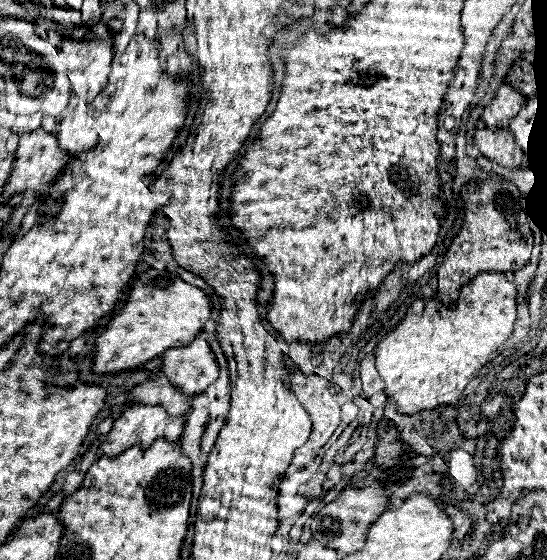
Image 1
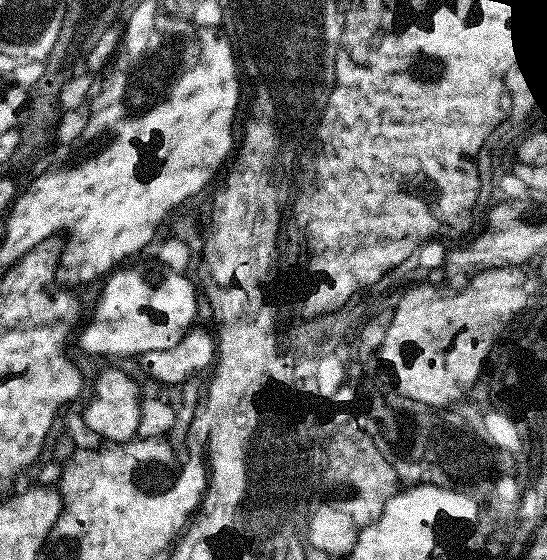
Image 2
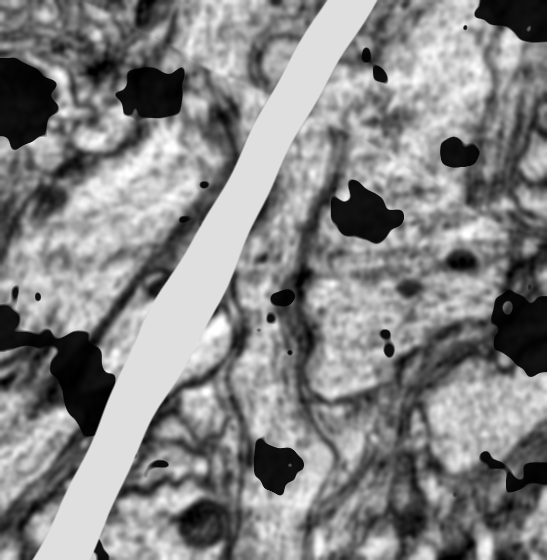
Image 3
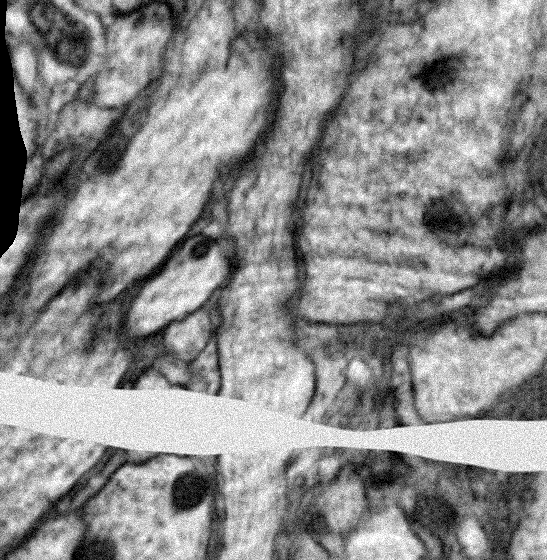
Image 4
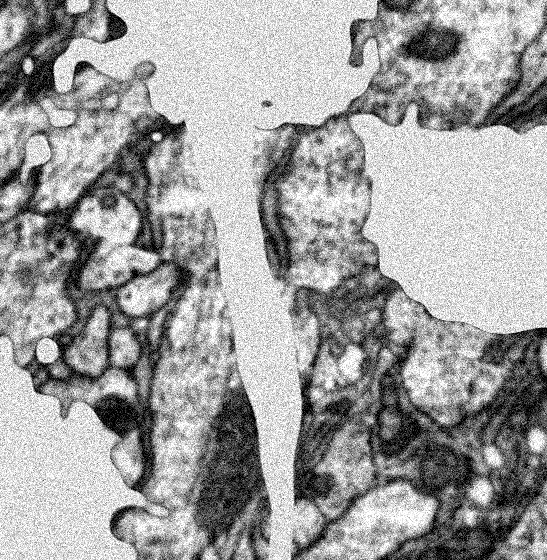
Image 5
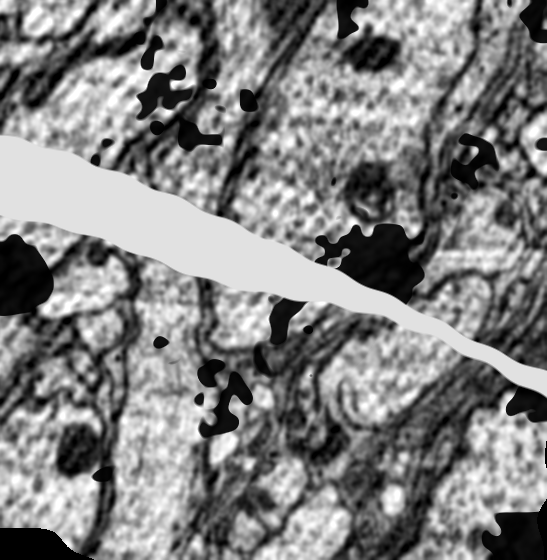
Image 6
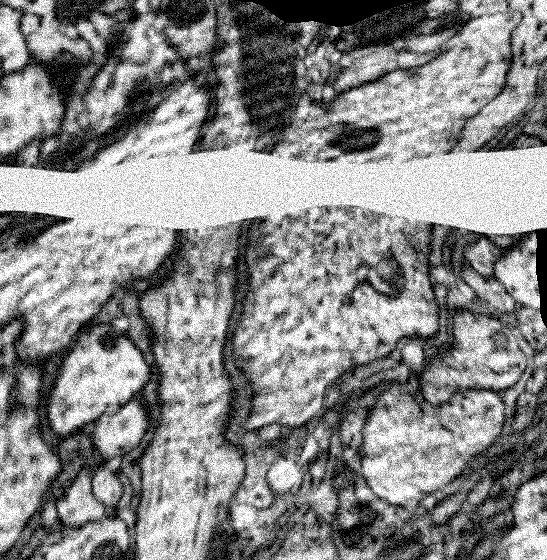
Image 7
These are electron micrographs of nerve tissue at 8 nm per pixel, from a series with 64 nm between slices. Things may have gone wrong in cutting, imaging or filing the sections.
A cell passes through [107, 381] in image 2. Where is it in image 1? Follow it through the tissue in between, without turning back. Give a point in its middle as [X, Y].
[140, 425]

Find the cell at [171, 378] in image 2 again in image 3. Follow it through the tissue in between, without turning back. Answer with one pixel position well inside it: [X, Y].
[204, 413]

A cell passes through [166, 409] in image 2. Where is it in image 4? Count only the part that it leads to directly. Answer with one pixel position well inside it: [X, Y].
[169, 365]

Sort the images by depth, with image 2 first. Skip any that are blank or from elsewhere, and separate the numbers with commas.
2, 5, 7, 6, 4, 1, 3

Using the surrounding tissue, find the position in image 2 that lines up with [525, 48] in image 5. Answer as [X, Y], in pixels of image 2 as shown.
[501, 73]

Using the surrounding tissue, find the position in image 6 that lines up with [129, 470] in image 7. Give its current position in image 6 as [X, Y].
[115, 361]

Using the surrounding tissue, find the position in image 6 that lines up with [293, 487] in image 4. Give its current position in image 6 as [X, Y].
[202, 481]

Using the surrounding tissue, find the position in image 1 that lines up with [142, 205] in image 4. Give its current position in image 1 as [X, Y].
[86, 248]

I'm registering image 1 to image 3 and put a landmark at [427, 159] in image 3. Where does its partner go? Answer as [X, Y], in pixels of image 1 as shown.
[400, 106]

